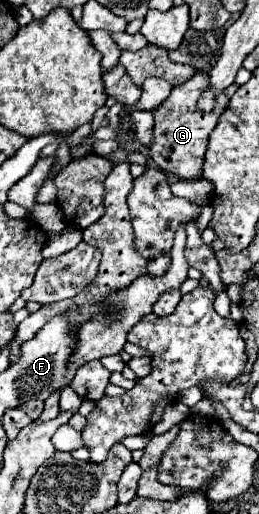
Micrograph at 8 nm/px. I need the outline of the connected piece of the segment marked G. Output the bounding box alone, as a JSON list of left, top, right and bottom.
[148,73,238,179]

